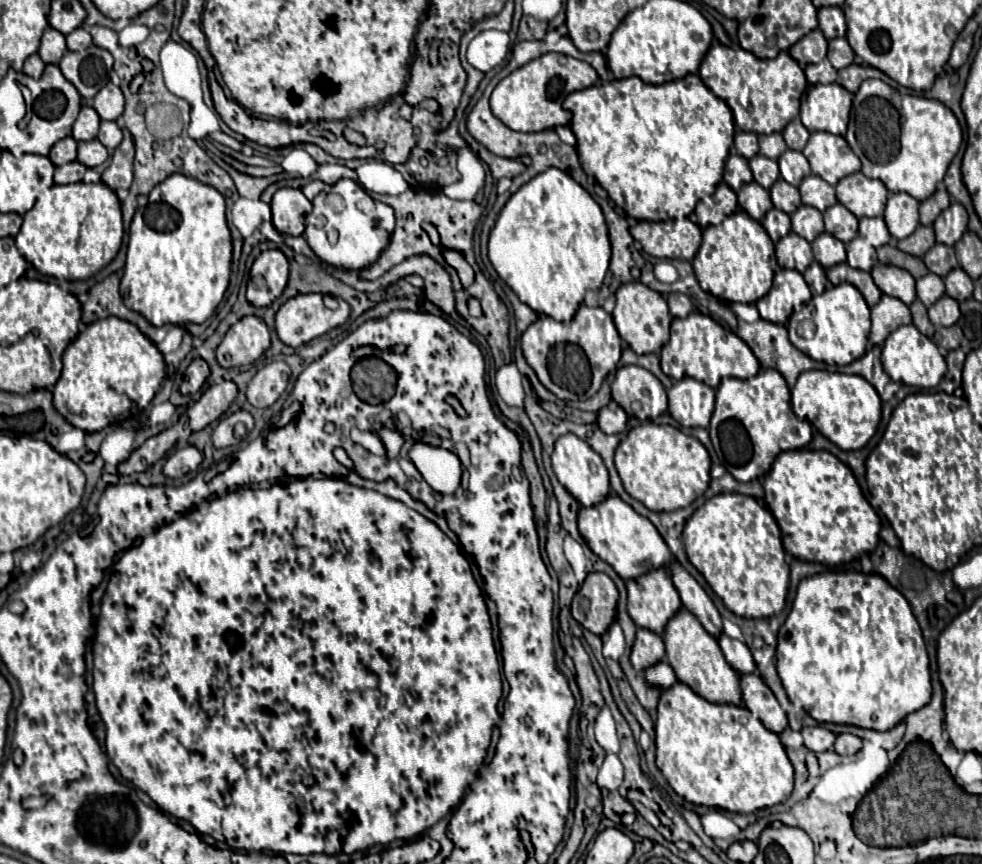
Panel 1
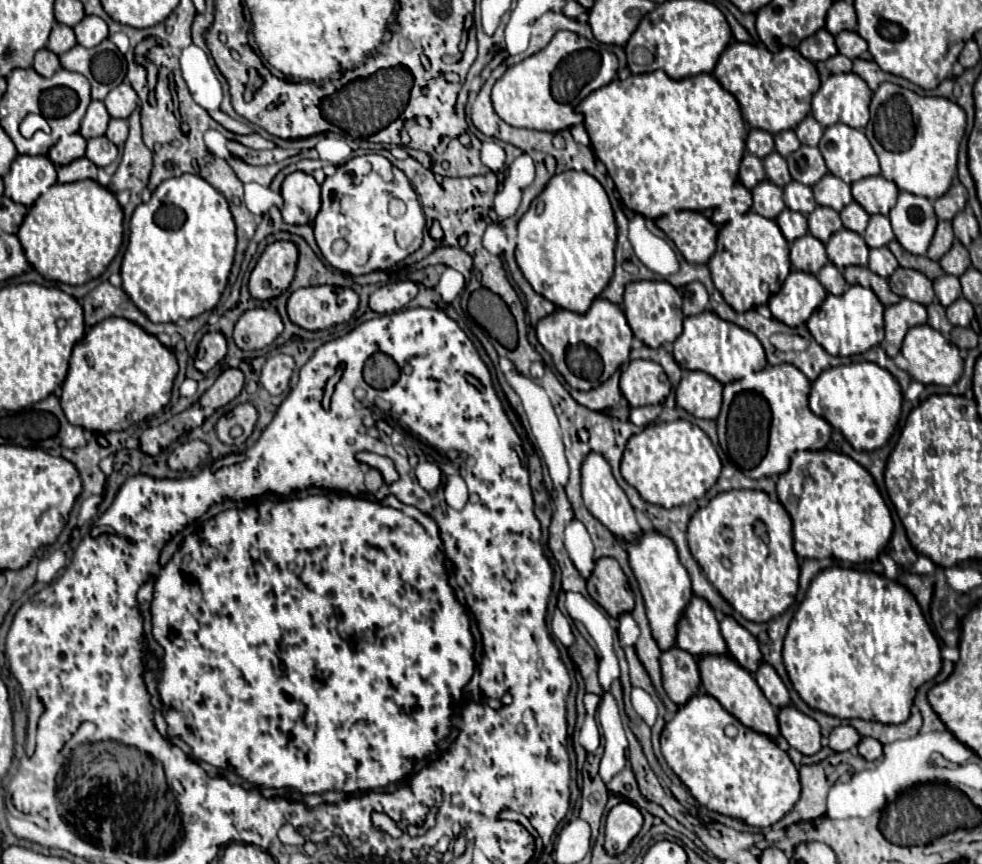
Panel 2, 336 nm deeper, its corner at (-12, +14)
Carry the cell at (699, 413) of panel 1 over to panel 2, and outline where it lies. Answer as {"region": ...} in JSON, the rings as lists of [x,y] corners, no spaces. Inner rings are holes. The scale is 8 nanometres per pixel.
{"region":[[[688,371],[676,389],[676,403],[698,419],[716,421],[722,405],[722,383],[706,373]]]}

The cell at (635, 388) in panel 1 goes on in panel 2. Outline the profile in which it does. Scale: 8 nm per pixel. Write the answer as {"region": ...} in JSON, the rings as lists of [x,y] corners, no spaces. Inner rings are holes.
{"region":[[[630,361],[620,375],[620,391],[628,399],[630,407],[658,405],[670,393],[670,383],[664,369],[654,361]],[[662,375],[662,381],[660,381]]]}

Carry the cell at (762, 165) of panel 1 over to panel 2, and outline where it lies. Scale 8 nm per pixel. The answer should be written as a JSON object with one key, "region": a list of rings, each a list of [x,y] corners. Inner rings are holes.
{"region":[[[770,153],[768,157],[764,157],[764,169],[766,169],[766,177],[778,185],[778,187],[784,187],[792,181],[790,173],[788,173],[788,165],[786,165],[786,159],[780,157],[780,153]]]}

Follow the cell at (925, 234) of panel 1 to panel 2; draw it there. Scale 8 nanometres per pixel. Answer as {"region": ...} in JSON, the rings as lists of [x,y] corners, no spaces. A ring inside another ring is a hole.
{"region":[[[938,221],[938,227],[936,227],[936,237],[932,239],[932,245],[928,249],[928,257],[932,261],[940,261],[942,255],[948,253],[948,249],[952,247],[952,241],[954,241],[954,233],[952,233],[952,223],[950,221]]]}

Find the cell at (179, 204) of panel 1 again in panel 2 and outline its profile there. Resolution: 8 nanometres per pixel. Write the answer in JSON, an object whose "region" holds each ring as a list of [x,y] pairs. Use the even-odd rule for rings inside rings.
{"region":[[[190,173],[180,175],[180,177],[172,177],[172,179],[164,181],[164,183],[160,183],[160,187],[152,193],[150,201],[138,205],[134,209],[134,213],[132,213],[130,239],[128,239],[128,247],[126,247],[124,259],[122,259],[122,289],[126,291],[130,301],[136,305],[136,309],[142,311],[152,323],[176,323],[178,319],[198,317],[198,315],[202,315],[206,311],[212,311],[218,305],[220,295],[222,295],[222,291],[226,287],[226,281],[228,281],[228,275],[230,275],[234,249],[236,249],[236,227],[234,227],[234,221],[232,221],[232,215],[230,215],[226,199],[216,189],[212,189],[212,185],[208,185],[208,181],[204,181],[202,177],[196,177],[196,175],[190,175]]]}

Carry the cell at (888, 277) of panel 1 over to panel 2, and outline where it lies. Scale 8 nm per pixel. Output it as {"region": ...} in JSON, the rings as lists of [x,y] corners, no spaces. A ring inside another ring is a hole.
{"region":[[[898,267],[896,273],[888,279],[888,283],[890,283],[890,289],[898,297],[906,297],[906,299],[912,299],[922,305],[930,305],[936,299],[932,281],[928,277],[924,277],[920,271]]]}

